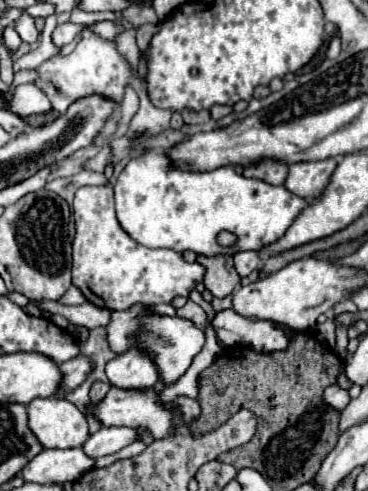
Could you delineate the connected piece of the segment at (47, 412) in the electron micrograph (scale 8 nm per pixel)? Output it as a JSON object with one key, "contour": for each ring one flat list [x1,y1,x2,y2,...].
{"contour":[[66,399,30,401,28,427,44,449,82,447,88,439,86,415]]}

